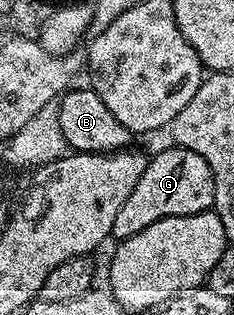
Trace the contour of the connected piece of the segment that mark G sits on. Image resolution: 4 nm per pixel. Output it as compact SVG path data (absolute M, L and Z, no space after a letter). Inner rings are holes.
M170 148L148 160L145 175L137 179L133 195L125 199L125 207L121 207L121 211L117 211L117 219L113 219L112 238L132 237L137 231L157 223L163 217L184 217L194 213L206 213L214 206L215 184L209 163L205 163L201 155L188 149Z

